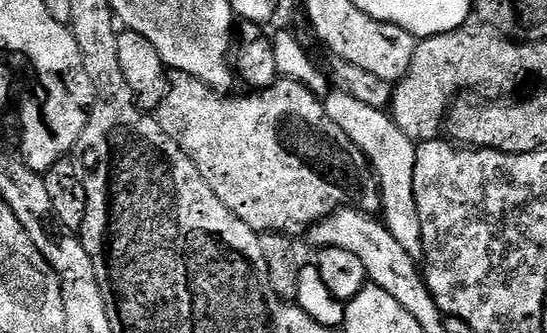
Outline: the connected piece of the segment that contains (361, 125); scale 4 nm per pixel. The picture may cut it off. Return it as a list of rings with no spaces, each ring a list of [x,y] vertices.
[[[331,89],[323,99],[323,107],[333,120],[333,125],[337,125],[337,129],[341,129],[353,145],[357,145],[379,183],[383,202],[381,221],[411,259],[422,260],[421,217],[417,217],[417,201],[413,197],[416,140],[405,137],[386,110],[364,105],[362,101],[357,101],[357,97],[349,97],[349,93],[344,91]]]

